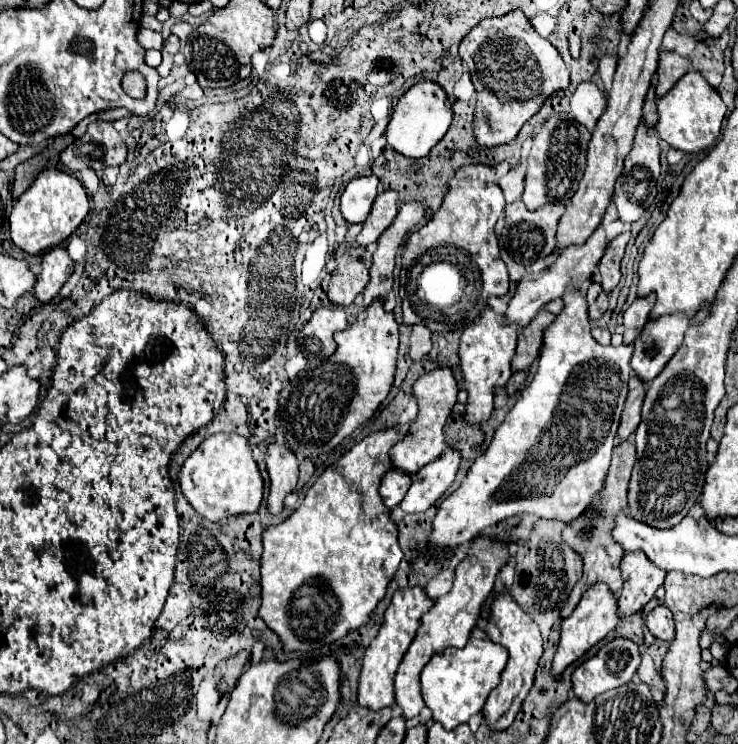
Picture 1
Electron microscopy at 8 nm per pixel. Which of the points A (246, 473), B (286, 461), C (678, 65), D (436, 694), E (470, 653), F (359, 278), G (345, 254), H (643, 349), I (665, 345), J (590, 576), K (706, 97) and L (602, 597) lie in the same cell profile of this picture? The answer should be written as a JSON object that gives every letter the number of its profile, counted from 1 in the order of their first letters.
{"A":1,"B":2,"C":3,"D":4,"E":4,"F":5,"G":5,"H":6,"I":6,"J":7,"K":8,"L":9}

